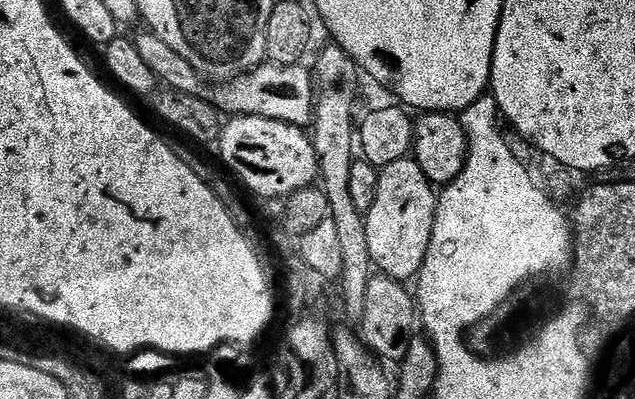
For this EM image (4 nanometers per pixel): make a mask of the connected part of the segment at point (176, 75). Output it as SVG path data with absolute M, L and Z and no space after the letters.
M147 29L141 31L141 35L134 39L138 54L167 90L204 99L218 105L221 112L229 111L227 114L232 117L257 115L274 121L293 123L296 127L304 127L313 122L313 72L308 67L278 67L274 63L265 62L246 75L227 80L221 86L224 88L219 91L215 82L197 75L190 61L186 61L186 57L178 57L178 53L174 53L174 49L170 49L170 45L162 41L162 37Z

